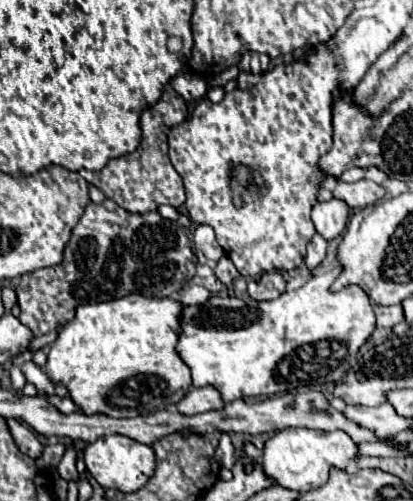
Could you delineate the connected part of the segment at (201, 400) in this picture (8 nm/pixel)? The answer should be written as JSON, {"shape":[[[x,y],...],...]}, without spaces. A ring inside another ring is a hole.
{"shape":[[[201,387],[201,389],[191,389],[187,395],[177,403],[177,411],[183,415],[195,415],[211,409],[221,409],[225,407],[225,401],[221,399],[219,391],[213,387]]]}

